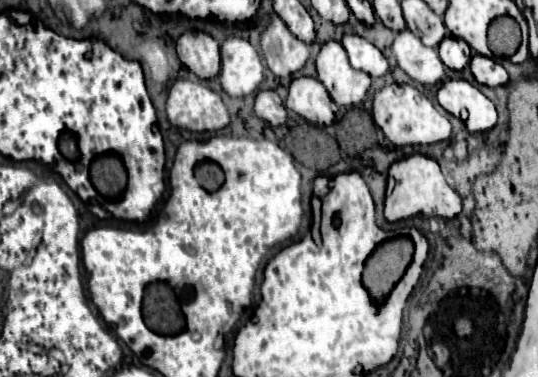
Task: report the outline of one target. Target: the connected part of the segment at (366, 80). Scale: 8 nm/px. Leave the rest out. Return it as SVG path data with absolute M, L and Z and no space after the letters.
M325 42L315 60L317 78L325 84L329 96L335 100L337 106L355 106L359 104L369 86L371 76L355 70L349 64L347 52L339 42Z

